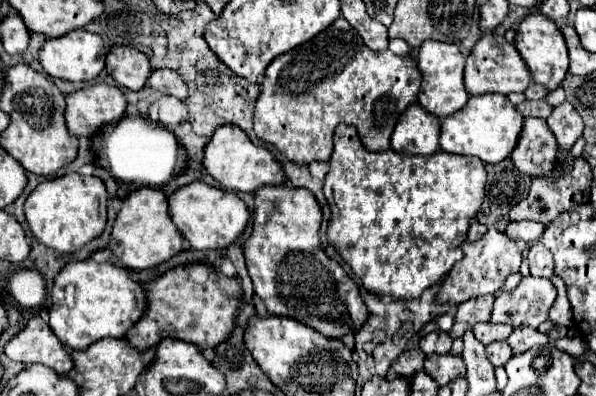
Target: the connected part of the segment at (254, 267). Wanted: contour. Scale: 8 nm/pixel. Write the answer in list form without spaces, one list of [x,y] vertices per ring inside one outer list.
[[[286,184],[262,186],[254,192],[254,224],[250,238],[242,244],[242,252],[254,284],[254,292],[260,296],[270,314],[304,322],[328,338],[342,338],[344,334],[354,332],[360,322],[364,322],[366,306],[360,298],[356,282],[342,270],[338,262],[330,260],[324,250],[316,248],[316,234],[320,228],[316,220],[322,220],[322,210],[310,190],[288,188]]]

